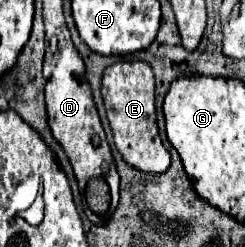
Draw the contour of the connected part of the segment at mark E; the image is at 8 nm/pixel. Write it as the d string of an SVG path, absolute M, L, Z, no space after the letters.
M117 62L105 68L101 80L101 96L107 110L107 120L113 130L113 142L123 160L135 170L163 174L169 168L169 152L159 140L155 120L155 76L147 62Z

